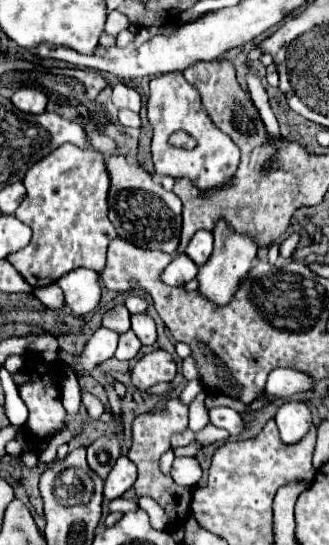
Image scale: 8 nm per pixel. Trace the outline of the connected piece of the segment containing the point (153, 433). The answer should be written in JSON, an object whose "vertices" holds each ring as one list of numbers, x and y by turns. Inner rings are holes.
{"vertices":[[174,396,174,398,170,398,170,400,166,402,166,406,164,406,162,410,154,412,154,414,142,414,142,416,138,416,138,418,134,420,134,426,132,426,132,448,130,448,130,452,128,452,128,458,130,458,130,460,136,464,136,468,138,468,138,480,136,480,136,484,134,484,136,494,138,494,138,496,152,496,152,498,166,510,166,514,170,516,170,524,172,524,172,526,178,526,178,524,182,524,182,522,188,518,190,502,192,502,194,490,196,490,198,486,194,486,194,488,180,488,178,484,172,482,170,476,164,476,164,474,160,472,158,460,160,460,160,456,162,456,164,452,170,450,170,438,172,438,172,434,186,430,186,426,188,426,188,406,186,406,178,396]]}

